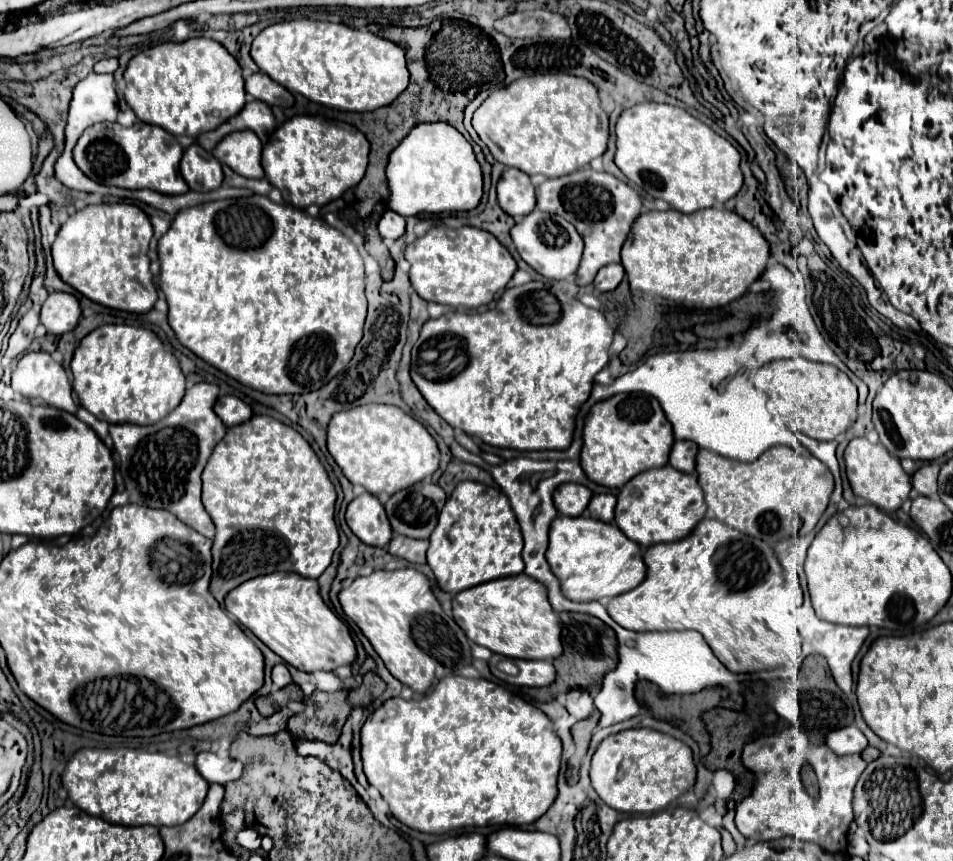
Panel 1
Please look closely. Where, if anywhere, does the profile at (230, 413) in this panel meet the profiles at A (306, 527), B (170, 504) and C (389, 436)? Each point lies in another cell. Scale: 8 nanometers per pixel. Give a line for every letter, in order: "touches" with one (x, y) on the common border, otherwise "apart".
A: touches (241, 422)
B: touches (217, 414)
C: apart

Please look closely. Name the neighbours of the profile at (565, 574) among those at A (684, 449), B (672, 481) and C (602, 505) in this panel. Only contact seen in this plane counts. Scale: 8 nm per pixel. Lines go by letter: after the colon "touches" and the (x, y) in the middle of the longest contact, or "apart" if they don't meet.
A: apart
B: touches (626, 534)
C: touches (600, 520)

